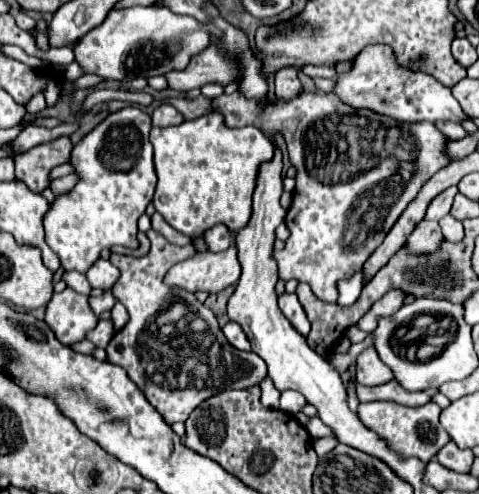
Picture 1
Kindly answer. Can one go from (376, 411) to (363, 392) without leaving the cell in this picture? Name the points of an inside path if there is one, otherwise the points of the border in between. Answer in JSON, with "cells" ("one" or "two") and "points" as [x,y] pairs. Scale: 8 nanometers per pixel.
{"cells":"two","points":[[359,402],[391,401],[408,407],[419,407],[431,402]]}

